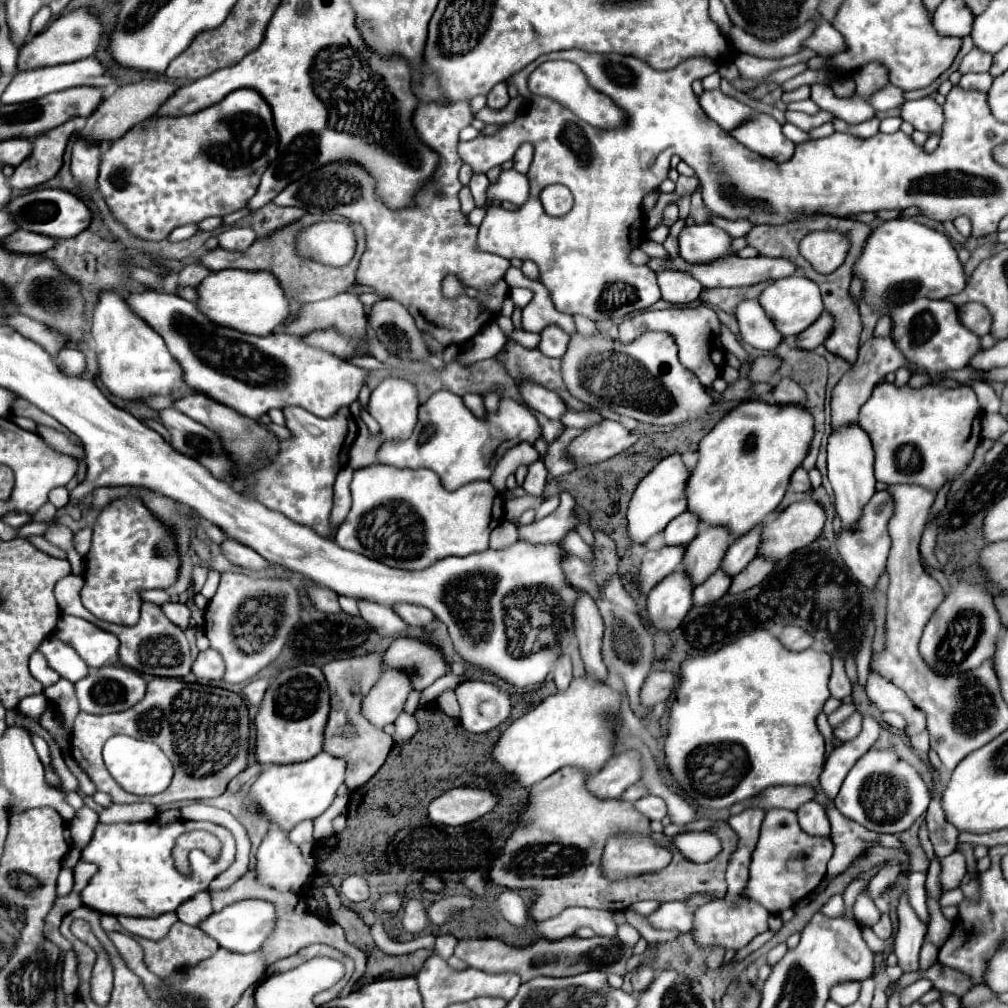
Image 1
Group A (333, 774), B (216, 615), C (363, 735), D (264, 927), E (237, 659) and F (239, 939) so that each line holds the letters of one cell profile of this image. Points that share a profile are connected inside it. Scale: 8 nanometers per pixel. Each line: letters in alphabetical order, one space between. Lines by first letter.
A
B E
C
D F

